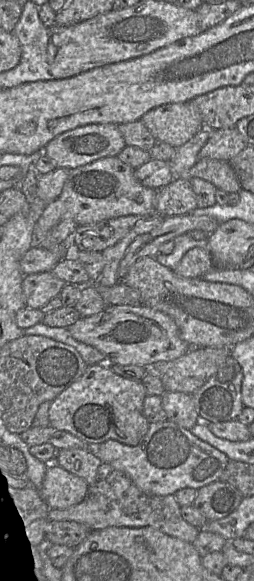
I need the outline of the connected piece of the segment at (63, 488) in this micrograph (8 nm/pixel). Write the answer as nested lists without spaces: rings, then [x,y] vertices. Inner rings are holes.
[[[50,463],[39,493],[50,509],[65,509],[81,502],[88,488],[89,484],[83,478]]]

